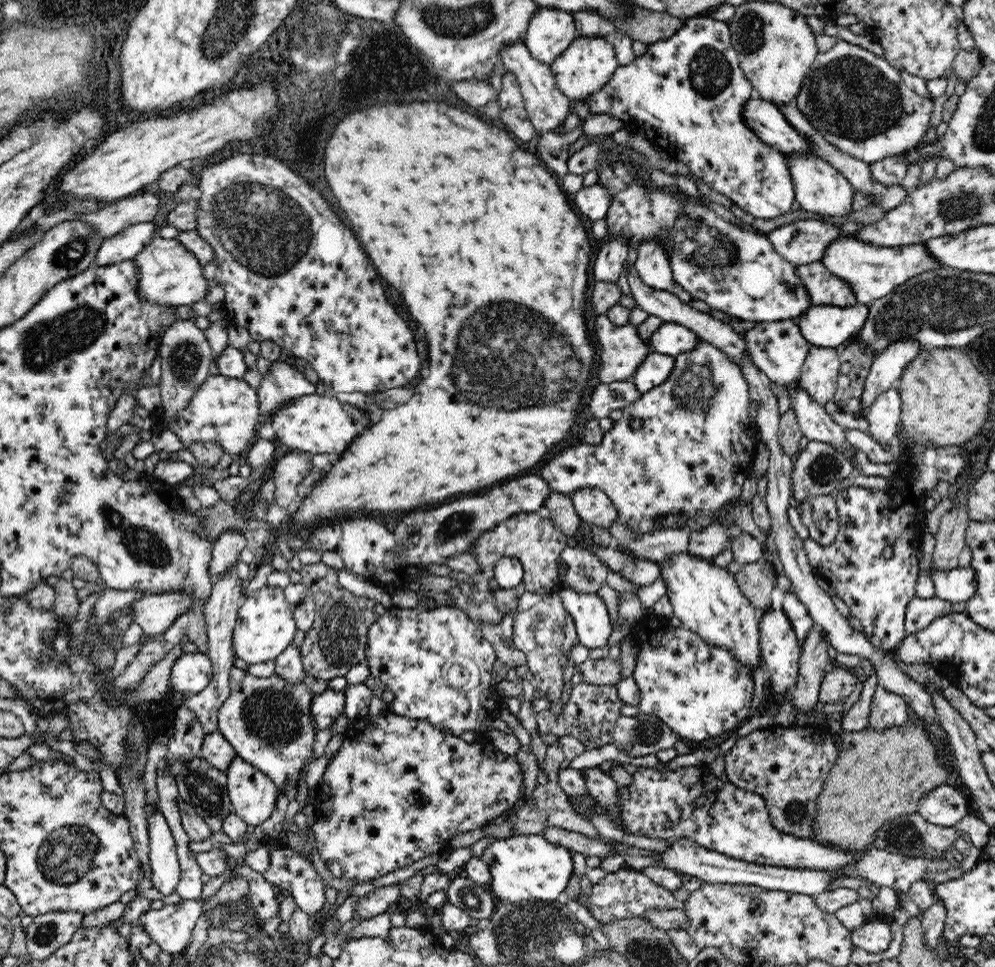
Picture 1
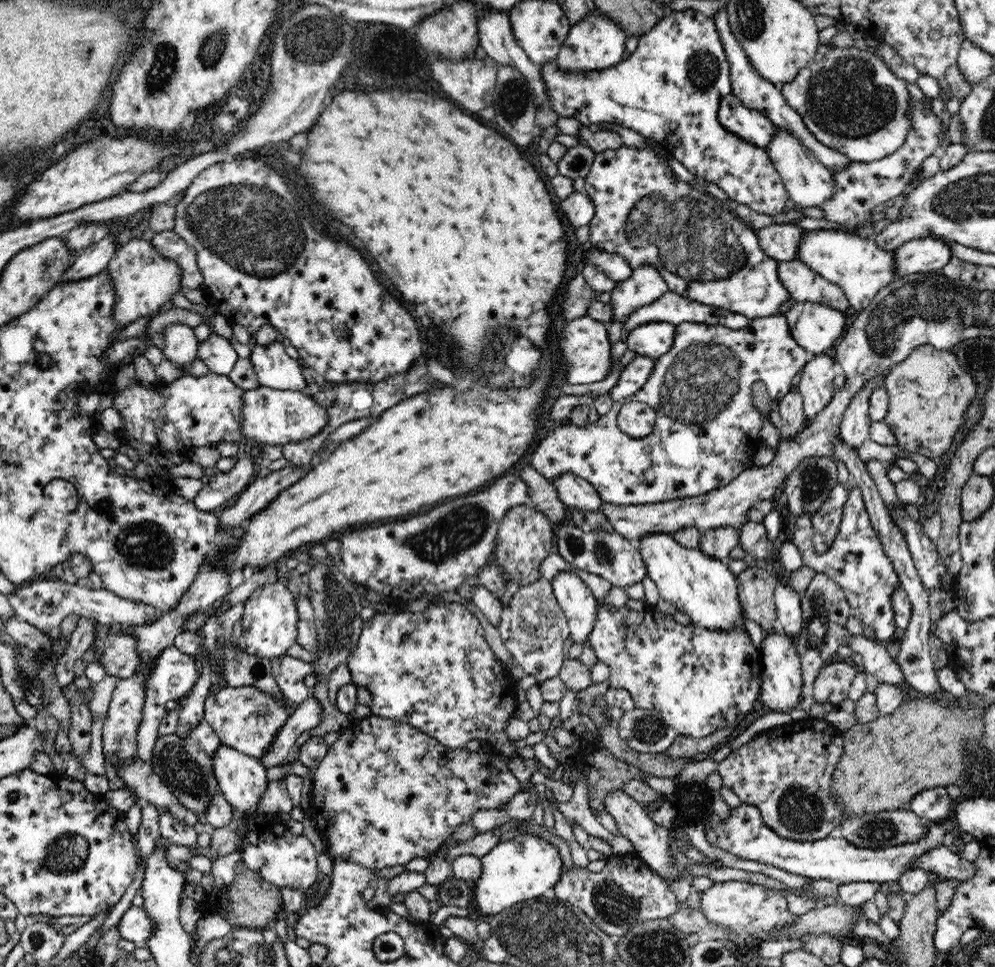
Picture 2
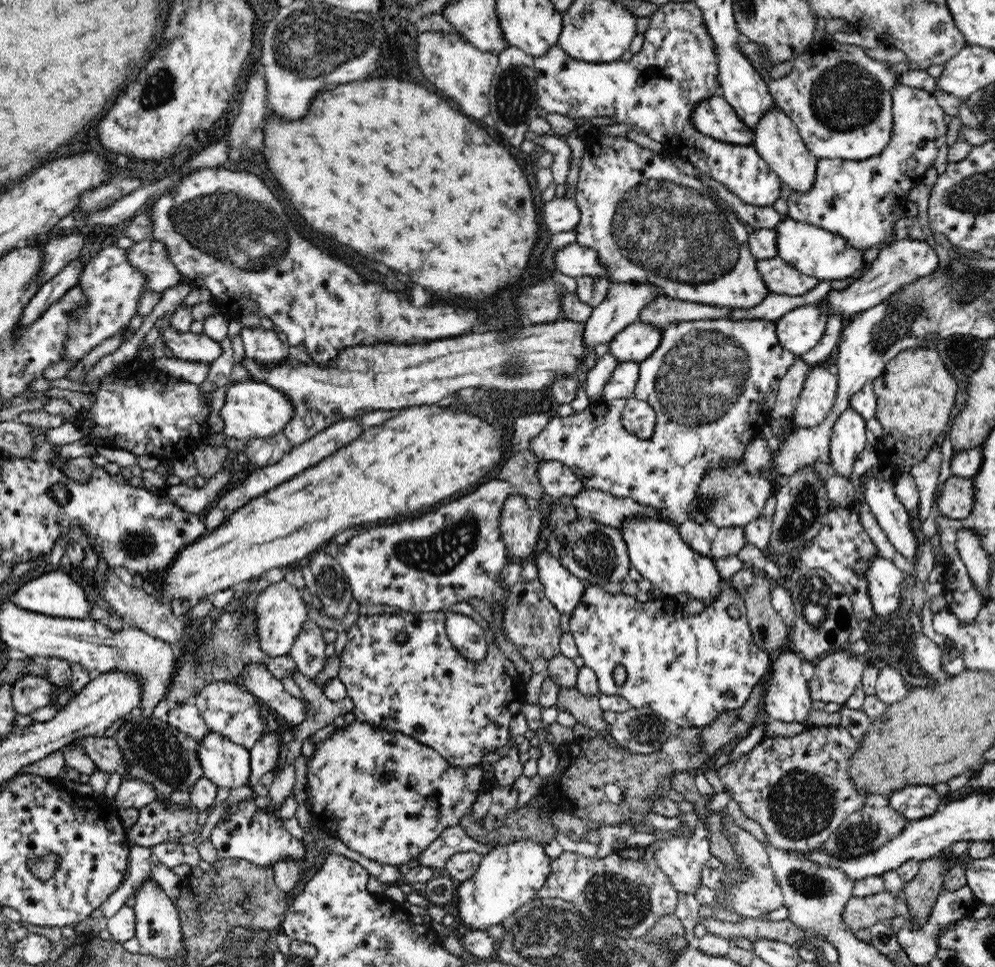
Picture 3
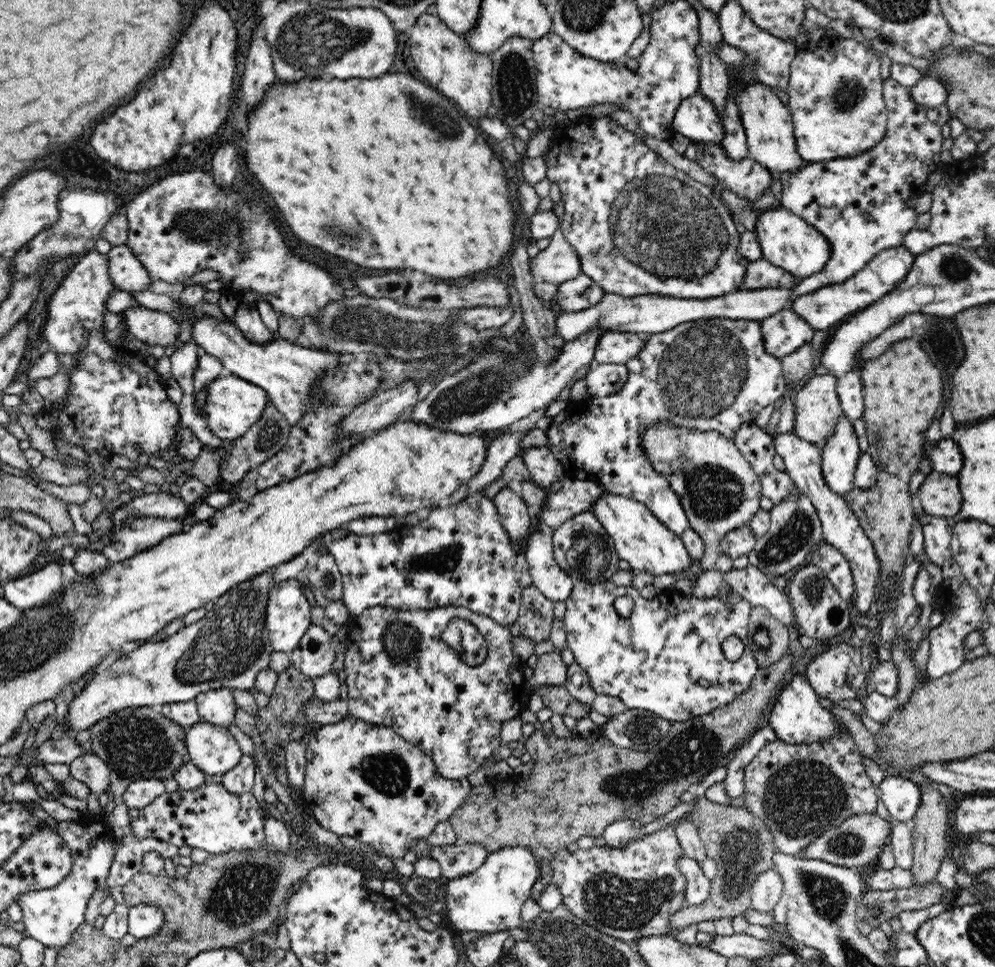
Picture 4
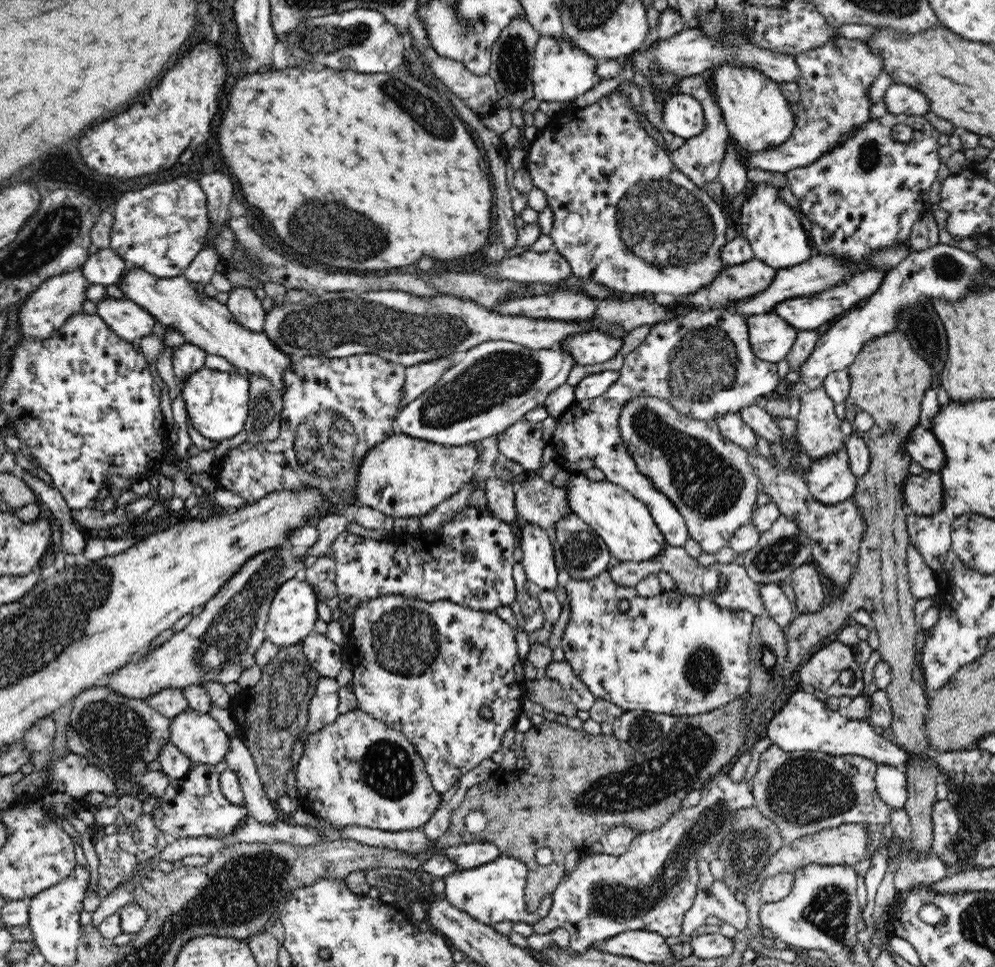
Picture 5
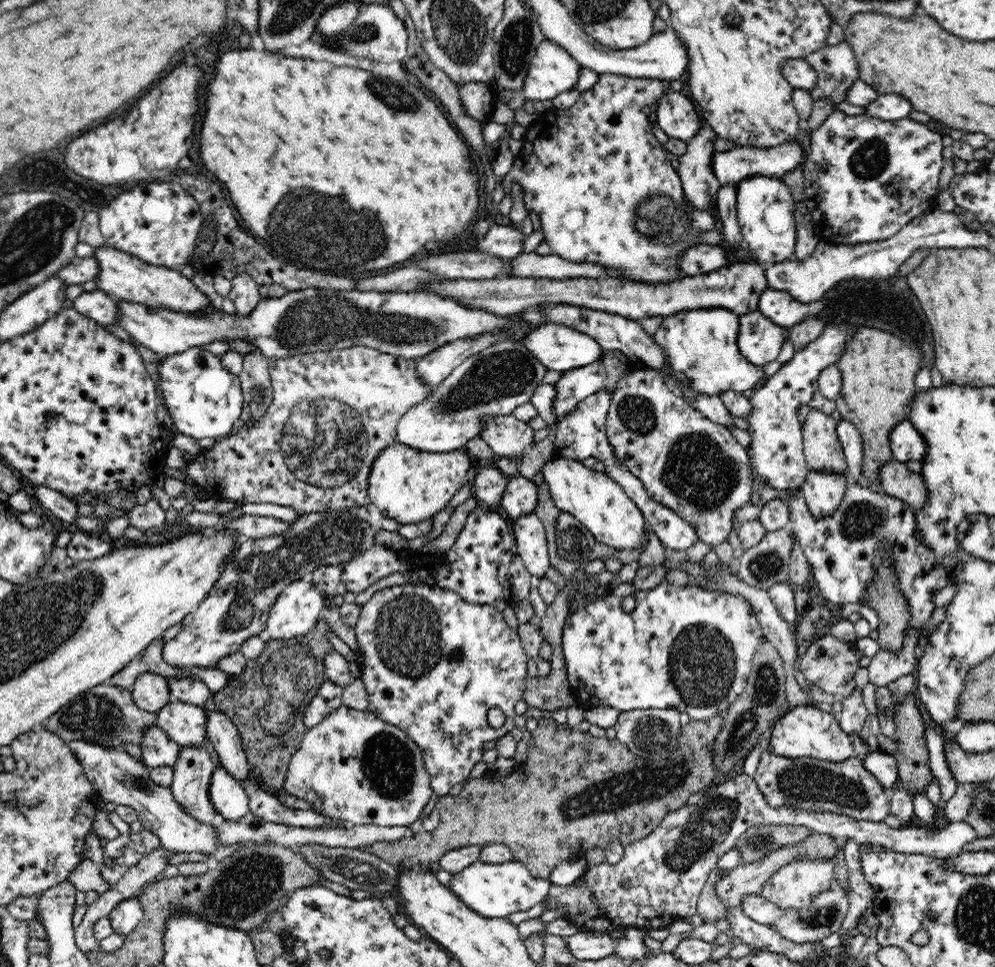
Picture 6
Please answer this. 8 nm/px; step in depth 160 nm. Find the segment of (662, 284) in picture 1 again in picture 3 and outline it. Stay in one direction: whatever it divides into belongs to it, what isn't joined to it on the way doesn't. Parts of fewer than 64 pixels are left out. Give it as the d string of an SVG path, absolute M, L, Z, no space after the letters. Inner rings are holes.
M618 283L609 286L608 294L604 300L595 306L588 320L584 322L584 332L582 332L582 341L586 347L596 347L598 344L604 344L612 340L616 334L624 327L630 326L633 322L638 321L640 308L646 306L652 298L656 298L659 290L654 285L648 283Z

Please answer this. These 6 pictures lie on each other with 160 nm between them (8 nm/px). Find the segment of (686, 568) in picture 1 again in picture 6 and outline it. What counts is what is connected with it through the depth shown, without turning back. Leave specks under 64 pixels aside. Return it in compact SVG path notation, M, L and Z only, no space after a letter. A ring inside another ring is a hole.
M552 455L541 470L556 508L580 521L599 543L615 549L632 549L647 545L645 518L642 511L624 490L605 473L587 468L582 461L562 455Z

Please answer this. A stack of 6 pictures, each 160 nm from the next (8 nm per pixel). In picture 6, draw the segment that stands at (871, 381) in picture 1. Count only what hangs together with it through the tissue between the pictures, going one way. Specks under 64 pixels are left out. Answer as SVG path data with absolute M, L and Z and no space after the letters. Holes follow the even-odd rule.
M811 471L801 485L801 494L812 517L821 519L838 510L845 493L844 488L845 476Z

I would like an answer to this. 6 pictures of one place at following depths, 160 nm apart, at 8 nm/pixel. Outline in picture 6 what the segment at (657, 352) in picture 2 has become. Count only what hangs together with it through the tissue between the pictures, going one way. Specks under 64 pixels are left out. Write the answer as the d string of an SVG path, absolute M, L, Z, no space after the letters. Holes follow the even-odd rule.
M544 322L533 330L530 330L524 338L518 337L515 342L522 347L526 347L533 358L540 361L540 365L544 365L546 370L556 370L558 372L566 372L577 369L586 364L592 364L602 357L602 347L592 337L582 334L569 326L554 322Z

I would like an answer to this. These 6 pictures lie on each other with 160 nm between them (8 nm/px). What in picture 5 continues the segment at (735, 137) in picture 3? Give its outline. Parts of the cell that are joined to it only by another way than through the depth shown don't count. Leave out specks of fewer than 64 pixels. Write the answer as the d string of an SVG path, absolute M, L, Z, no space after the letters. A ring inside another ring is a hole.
M672 94L661 109L666 128L680 139L688 139L702 132L704 111L694 97L685 94Z

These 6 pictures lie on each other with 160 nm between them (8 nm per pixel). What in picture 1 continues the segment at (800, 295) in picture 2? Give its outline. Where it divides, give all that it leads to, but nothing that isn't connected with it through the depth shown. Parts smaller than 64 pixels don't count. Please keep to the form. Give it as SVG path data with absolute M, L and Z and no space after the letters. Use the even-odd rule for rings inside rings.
M820 261L796 265L795 269L796 277L804 285L804 289L808 291L810 304L844 308L857 303L850 285L828 272Z

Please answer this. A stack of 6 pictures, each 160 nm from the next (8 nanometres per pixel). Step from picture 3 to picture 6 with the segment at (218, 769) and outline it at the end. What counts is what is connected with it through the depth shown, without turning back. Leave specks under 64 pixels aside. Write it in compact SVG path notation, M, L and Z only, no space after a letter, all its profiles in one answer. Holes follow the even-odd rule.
M170 698L155 715L157 725L179 746L201 744L206 733L202 707Z

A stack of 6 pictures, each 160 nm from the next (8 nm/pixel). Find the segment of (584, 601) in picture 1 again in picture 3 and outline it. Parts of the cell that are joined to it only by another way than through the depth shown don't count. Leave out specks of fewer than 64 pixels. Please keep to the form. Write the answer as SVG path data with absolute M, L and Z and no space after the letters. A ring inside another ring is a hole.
M549 548L537 555L532 562L538 569L537 579L543 586L545 597L560 613L571 615L580 602L581 594L584 594L586 583L564 568L560 560L550 554Z

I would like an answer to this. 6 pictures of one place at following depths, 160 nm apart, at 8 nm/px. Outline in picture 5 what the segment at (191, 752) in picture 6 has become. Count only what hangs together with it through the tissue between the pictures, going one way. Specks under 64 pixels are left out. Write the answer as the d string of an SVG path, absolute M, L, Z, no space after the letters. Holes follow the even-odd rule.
M191 762L188 774L182 778L171 779L163 796L163 805L151 816L156 826L164 833L180 836L224 836L232 832L248 815L245 805L236 806L222 794L219 773L213 764Z

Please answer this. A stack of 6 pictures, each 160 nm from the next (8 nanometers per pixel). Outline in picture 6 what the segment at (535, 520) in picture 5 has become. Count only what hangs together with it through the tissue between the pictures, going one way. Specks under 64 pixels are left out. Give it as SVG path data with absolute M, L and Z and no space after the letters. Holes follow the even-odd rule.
M509 476L497 510L504 511L514 519L520 514L532 512L536 502L538 502L538 486L534 482L520 476Z

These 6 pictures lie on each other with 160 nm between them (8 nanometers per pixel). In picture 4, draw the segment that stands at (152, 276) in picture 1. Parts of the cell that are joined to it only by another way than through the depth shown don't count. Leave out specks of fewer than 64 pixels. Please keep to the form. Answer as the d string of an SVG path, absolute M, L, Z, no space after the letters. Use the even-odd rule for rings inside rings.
M92 250L80 256L47 303L46 322L42 327L44 340L49 342L56 352L62 352L62 354L72 355L76 350L80 350L86 342L84 339L86 334L104 327L102 316L104 312L108 312L106 298L115 289L108 277L106 254Z

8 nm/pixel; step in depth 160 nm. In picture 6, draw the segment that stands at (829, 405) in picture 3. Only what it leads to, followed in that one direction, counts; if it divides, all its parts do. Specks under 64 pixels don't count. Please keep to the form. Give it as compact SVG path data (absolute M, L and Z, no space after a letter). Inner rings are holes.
M812 410L802 427L803 454L808 469L820 474L845 476L848 464L837 433L837 422L820 410Z

